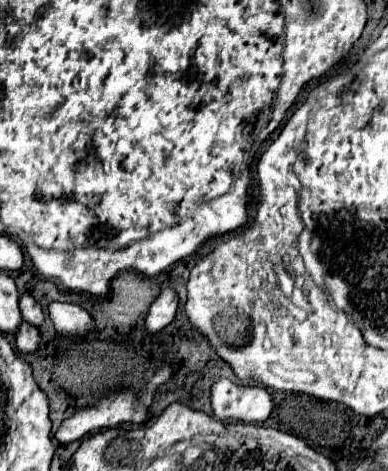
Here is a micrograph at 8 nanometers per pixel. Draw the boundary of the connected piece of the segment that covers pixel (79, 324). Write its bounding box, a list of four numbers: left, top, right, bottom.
[48,302,92,338]

